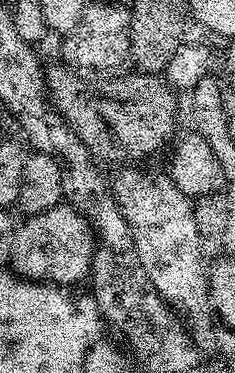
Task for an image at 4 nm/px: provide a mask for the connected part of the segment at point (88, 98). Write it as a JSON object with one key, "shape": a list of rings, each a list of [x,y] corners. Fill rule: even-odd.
{"shape":[[[62,63],[51,64],[45,72],[46,91],[51,105],[65,119],[68,127],[72,127],[76,135],[80,135],[80,143],[84,143],[84,147],[88,147],[88,151],[99,162],[138,163],[141,157],[150,157],[153,153],[160,152],[166,144],[171,144],[175,136],[174,128],[178,125],[178,101],[174,98],[175,90],[161,76],[131,71],[123,73],[121,77],[87,79],[77,76]]]}

